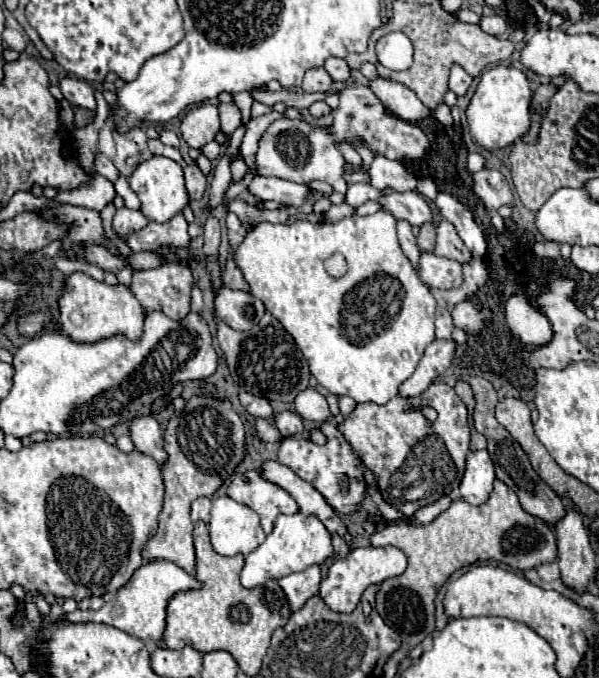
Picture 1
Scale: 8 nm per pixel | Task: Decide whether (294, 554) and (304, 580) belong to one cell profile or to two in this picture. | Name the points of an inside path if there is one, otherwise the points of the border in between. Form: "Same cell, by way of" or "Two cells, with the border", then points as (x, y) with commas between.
Two cells, with the border (278, 580), (281, 579), (281, 577), (285, 577), (285, 575), (291, 575), (291, 573), (304, 571), (305, 569), (311, 567), (311, 565), (322, 566)

